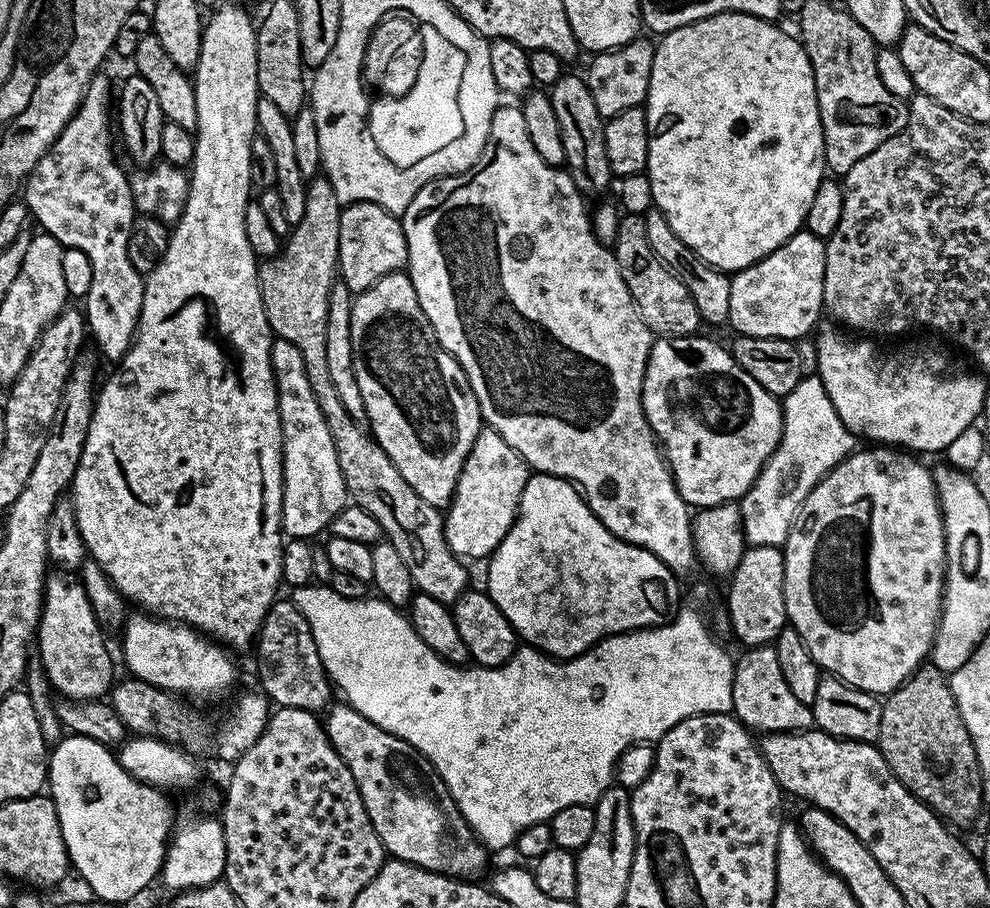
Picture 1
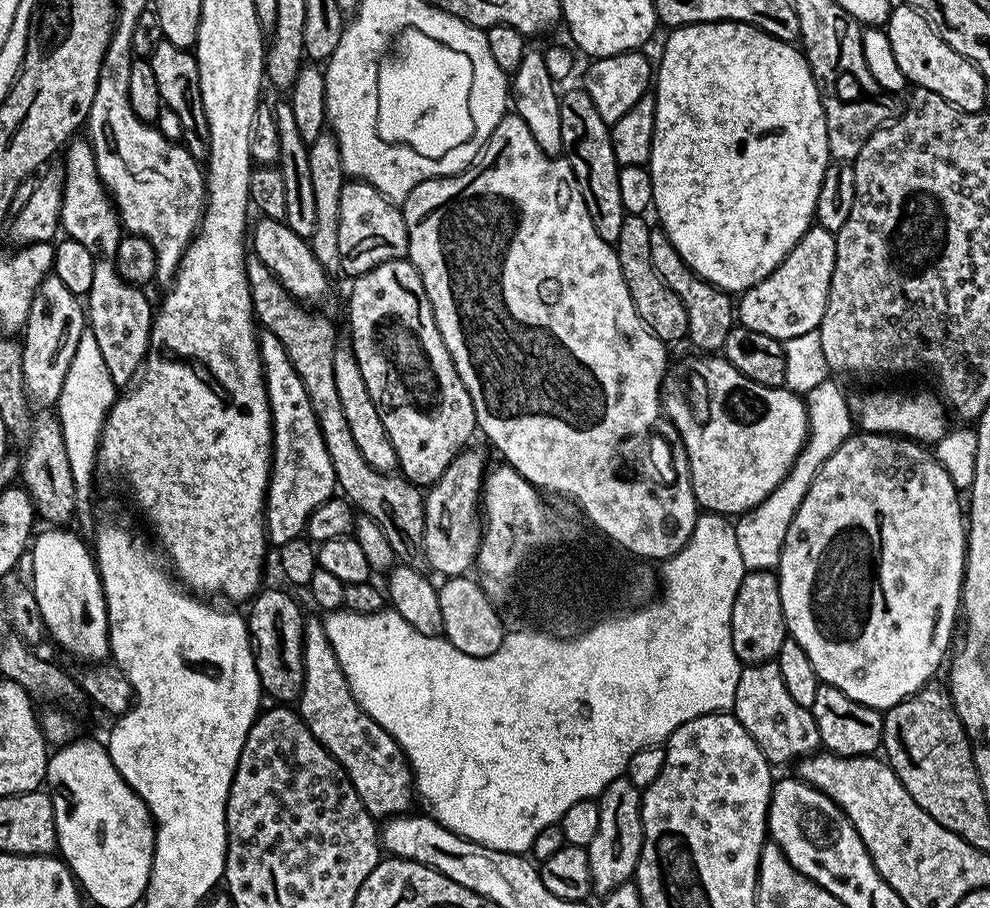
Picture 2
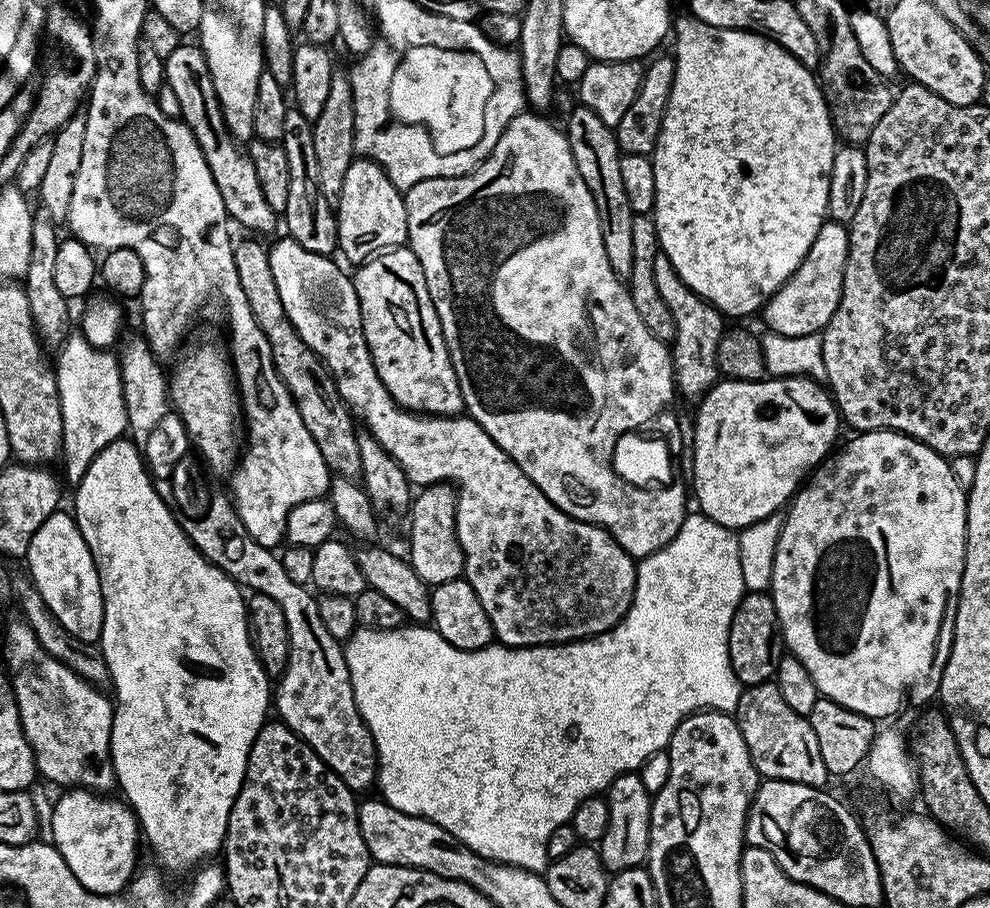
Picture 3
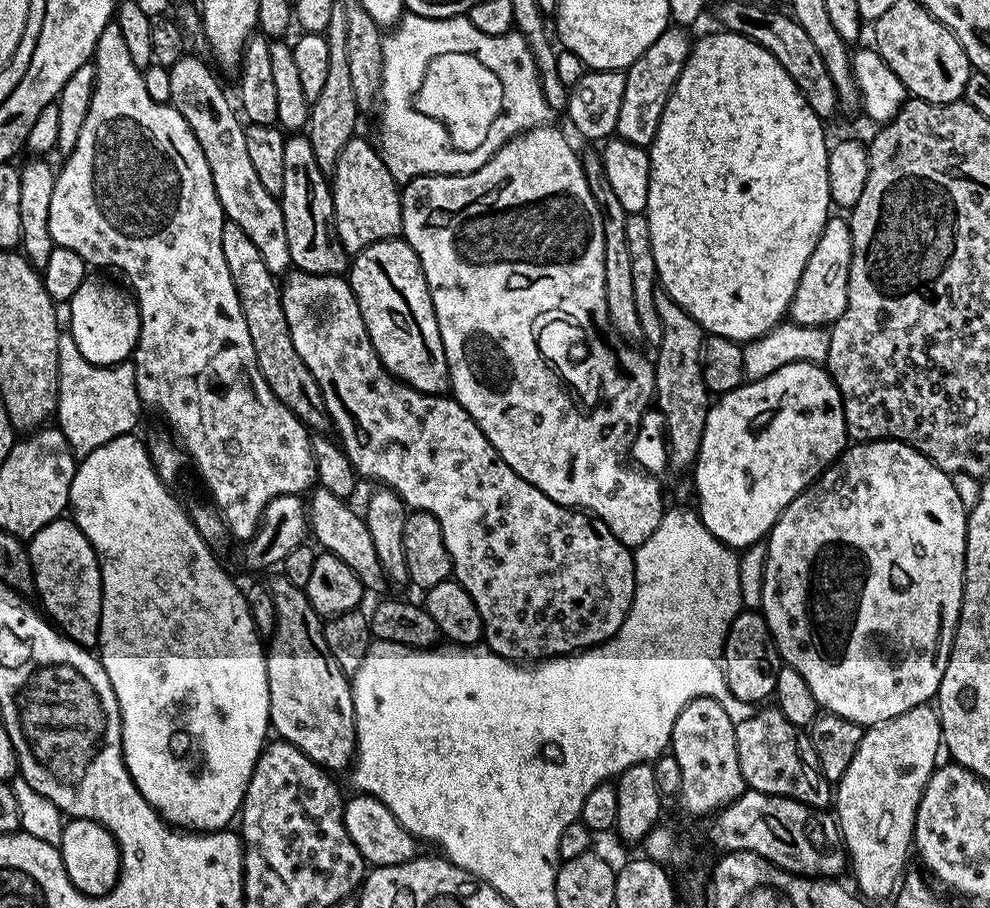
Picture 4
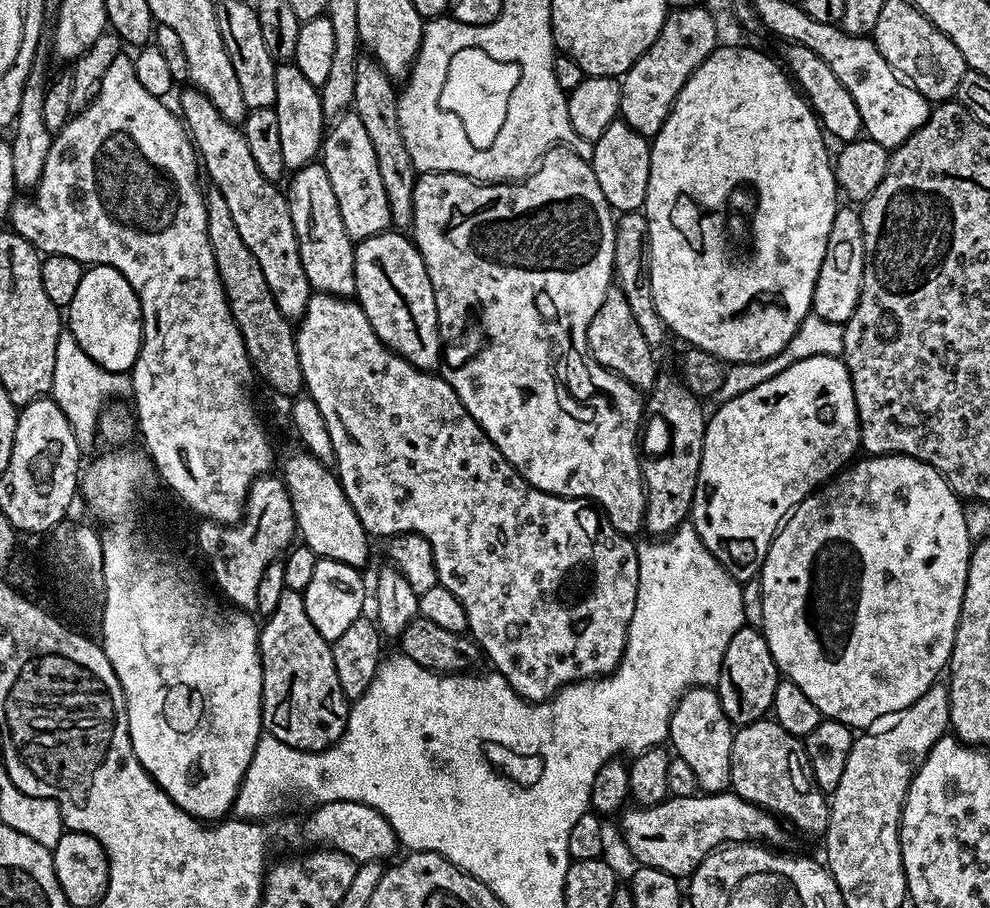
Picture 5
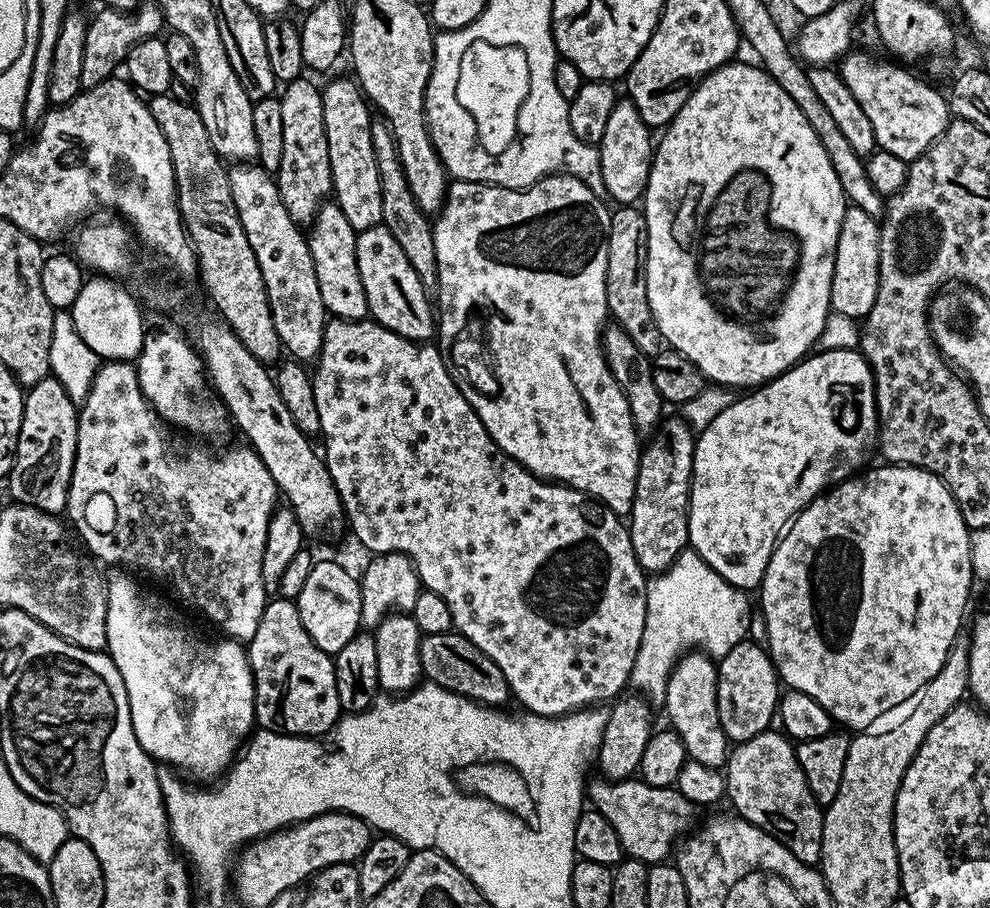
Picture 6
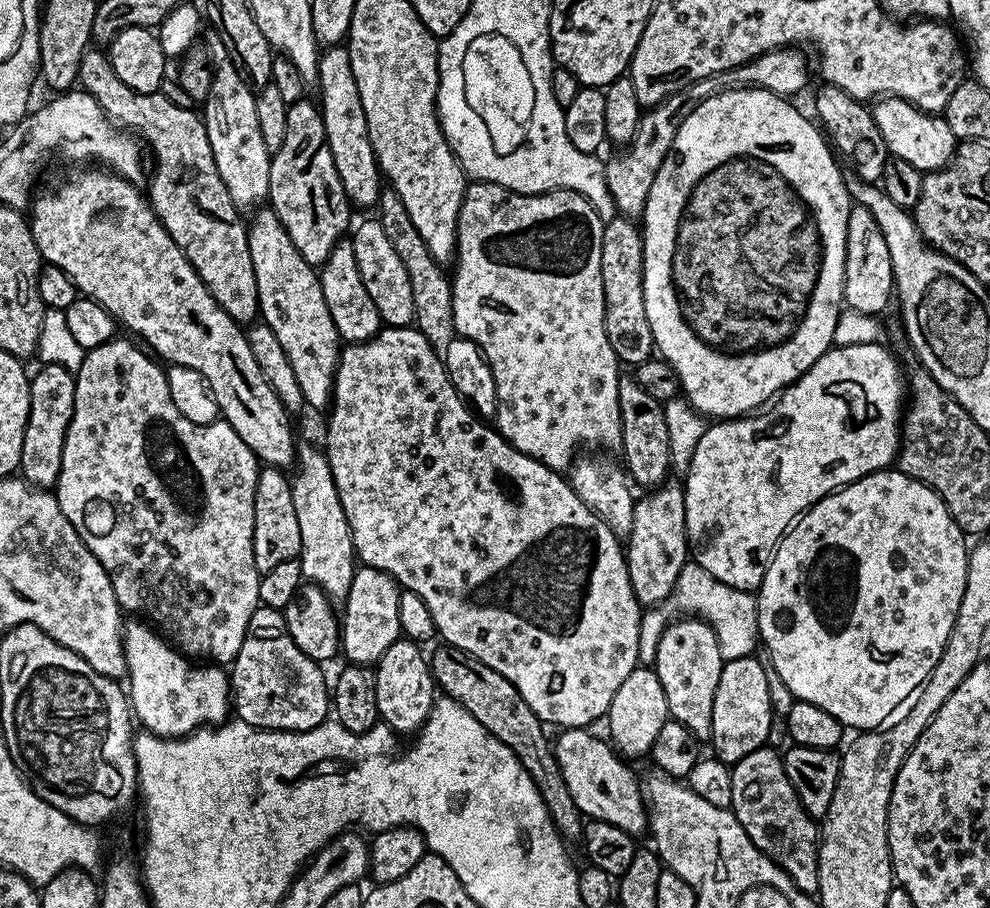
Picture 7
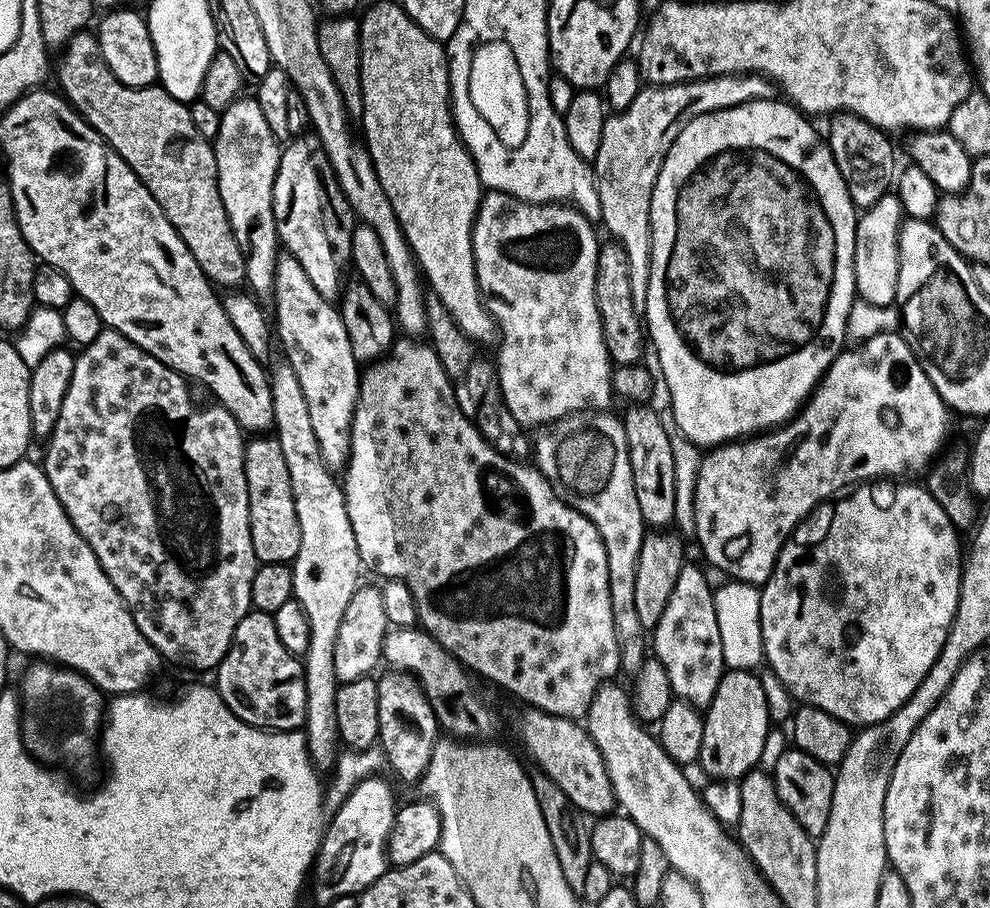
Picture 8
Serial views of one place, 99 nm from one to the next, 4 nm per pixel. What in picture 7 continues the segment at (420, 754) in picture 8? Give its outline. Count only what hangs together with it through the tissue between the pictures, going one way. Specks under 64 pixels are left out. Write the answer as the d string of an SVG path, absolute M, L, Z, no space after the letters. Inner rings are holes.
M398 639L374 665L376 670L374 698L378 706L378 714L380 720L397 734L419 732L421 724L426 722L432 705L438 699L438 689L436 680L432 677L429 657L420 648L423 647L415 640Z

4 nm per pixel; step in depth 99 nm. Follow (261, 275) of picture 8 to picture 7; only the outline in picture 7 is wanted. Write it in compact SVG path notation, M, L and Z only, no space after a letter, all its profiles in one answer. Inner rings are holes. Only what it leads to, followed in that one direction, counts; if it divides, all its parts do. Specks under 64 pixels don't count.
M214 34L209 35L206 47L212 57L212 81L210 94L202 101L202 119L206 126L206 134L210 138L210 150L214 150L214 162L218 166L218 174L222 182L226 182L226 190L230 190L230 198L237 209L252 210L267 197L270 186L270 166L272 158L266 150L266 142L262 142L262 130L258 126L258 110L256 109L256 92L234 70L234 62L226 54L226 46Z

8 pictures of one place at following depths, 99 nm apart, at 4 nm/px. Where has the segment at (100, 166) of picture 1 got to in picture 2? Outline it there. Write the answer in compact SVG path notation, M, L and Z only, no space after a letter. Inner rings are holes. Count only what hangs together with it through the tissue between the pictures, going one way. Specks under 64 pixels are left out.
M84 138L73 139L67 145L63 156L64 197L60 211L60 227L67 239L82 242L82 246L86 246L86 250L90 250L93 256L100 258L97 259L94 266L94 282L86 297L86 324L98 341L98 350L102 350L102 359L106 361L106 370L110 370L110 378L116 383L117 389L124 390L137 379L144 359L148 357L148 343L150 342L154 319L154 304L148 301L148 296L144 293L147 291L143 287L127 284L123 280L116 269L115 259L112 259L118 250L122 225L120 214L117 212L115 204L112 203L112 197L100 180L92 145Z

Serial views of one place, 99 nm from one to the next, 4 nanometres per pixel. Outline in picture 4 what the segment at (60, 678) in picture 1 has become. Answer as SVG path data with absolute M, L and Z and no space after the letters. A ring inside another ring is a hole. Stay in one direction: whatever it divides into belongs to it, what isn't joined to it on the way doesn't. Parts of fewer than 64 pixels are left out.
M71 518L52 520L42 526L38 534L31 536L28 553L32 573L36 575L36 592L44 603L43 611L75 644L95 649L100 642L100 611L104 592L100 589L100 563L86 534L82 534Z

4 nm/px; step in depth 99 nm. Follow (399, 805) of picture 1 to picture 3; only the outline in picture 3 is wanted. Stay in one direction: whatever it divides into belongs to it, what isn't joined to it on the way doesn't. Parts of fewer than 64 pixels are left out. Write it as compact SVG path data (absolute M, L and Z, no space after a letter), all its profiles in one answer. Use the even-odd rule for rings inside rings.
M192 454L181 458L166 480L166 486L172 491L170 504L176 521L194 547L212 564L218 565L231 580L252 592L265 592L278 602L278 606L282 606L290 638L290 654L284 673L278 678L277 684L280 685L274 688L274 712L280 715L277 717L287 728L294 730L298 738L315 750L318 758L322 758L322 762L326 762L326 766L330 766L330 770L334 770L334 774L338 774L352 792L364 794L378 780L376 747L356 705L341 641L336 640L322 623L317 597L305 585L289 578L273 549L258 546L258 542L242 534L239 527L228 532L230 496L225 489L224 492L220 489L215 479L219 480L209 471L203 459Z

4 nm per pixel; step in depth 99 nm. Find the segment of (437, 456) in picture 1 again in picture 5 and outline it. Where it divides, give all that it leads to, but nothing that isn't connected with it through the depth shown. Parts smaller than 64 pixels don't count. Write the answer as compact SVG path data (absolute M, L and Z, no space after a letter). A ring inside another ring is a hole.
M403 231L380 232L355 245L355 301L370 318L374 334L384 345L415 368L436 370L440 364L440 323L426 262Z

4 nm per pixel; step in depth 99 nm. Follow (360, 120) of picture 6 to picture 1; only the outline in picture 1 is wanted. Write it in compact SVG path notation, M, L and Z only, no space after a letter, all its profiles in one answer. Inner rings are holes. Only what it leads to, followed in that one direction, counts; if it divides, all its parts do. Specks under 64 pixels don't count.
M374 202L347 205L338 222L338 262L339 279L353 294L365 292L386 274L401 271L408 262L403 223Z

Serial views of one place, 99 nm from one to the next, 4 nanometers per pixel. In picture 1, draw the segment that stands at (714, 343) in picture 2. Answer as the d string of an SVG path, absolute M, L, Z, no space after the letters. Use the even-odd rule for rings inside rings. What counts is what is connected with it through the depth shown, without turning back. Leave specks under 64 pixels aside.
M655 206L644 213L643 218L646 226L646 242L650 242L650 250L683 282L686 290L690 290L690 298L694 298L694 306L698 306L701 321L705 325L727 325L732 285L729 273L719 272L716 268L711 268L702 258L698 258L698 254L694 254L694 250L690 250L690 246L686 246L686 242L682 242L682 238L678 238L674 230L670 230L670 222L666 222L664 215Z

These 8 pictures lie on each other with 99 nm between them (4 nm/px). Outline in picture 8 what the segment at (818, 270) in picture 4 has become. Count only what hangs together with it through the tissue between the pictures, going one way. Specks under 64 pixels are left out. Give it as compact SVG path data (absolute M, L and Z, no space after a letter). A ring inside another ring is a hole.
M894 194L878 198L874 206L863 209L856 221L856 245L854 246L854 278L857 297L874 306L896 304L898 290L898 238L900 225L905 219L904 208Z

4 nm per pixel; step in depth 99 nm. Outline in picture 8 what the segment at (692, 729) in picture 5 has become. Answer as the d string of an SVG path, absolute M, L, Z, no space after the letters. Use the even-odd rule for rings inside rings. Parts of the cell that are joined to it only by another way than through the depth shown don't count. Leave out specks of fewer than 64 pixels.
M686 562L682 566L678 582L674 582L674 594L670 594L662 618L651 629L650 648L654 658L662 662L666 678L670 678L673 697L706 710L714 698L714 690L718 690L718 682L724 677L726 665L714 588L708 585L708 576L698 565Z

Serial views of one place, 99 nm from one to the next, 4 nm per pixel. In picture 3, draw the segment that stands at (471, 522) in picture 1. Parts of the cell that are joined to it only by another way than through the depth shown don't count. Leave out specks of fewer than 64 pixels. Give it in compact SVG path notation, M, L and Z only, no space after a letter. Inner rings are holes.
M446 483L421 487L415 493L406 526L409 527L406 556L418 578L435 586L463 577L464 555L456 537L456 489L453 485Z

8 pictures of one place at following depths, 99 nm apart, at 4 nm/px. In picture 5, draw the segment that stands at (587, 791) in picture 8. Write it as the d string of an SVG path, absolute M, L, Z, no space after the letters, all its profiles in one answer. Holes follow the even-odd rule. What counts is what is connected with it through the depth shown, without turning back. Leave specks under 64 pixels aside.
M731 790L669 796L661 804L649 808L629 807L619 820L624 844L637 860L635 863L677 878L691 877L703 860L725 844L759 842L765 846L780 846L784 840L785 825L773 813L746 802Z

